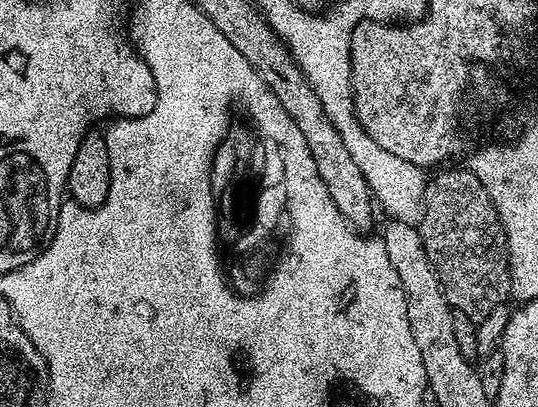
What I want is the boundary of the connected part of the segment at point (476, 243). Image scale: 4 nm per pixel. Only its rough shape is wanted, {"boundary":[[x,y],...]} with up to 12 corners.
{"boundary":[[469,168],[425,184],[416,224],[452,311],[510,295],[504,236]]}

